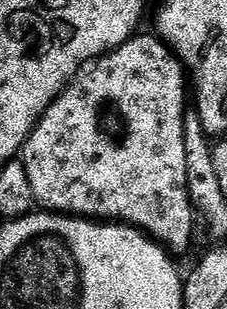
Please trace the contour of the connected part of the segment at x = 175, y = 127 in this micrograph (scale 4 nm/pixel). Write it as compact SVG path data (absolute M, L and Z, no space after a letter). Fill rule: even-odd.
M135 35L127 44L122 44L116 51L98 57L89 67L79 72L75 79L71 80L69 88L66 88L61 96L57 96L52 102L52 106L48 106L48 110L38 120L38 125L32 130L30 137L26 139L26 145L22 147L20 158L28 170L28 179L32 181L34 199L43 209L83 218L93 218L99 222L125 222L131 228L139 229L147 236L168 246L171 253L177 254L177 252L189 250L190 243L194 240L194 218L196 222L196 211L188 190L187 159L184 158L184 118L188 109L188 76L184 71L182 61L157 35L142 35ZM105 108L115 108L118 111L119 118L123 120L122 128L126 131L126 137L123 140L109 136L102 126L102 111Z

